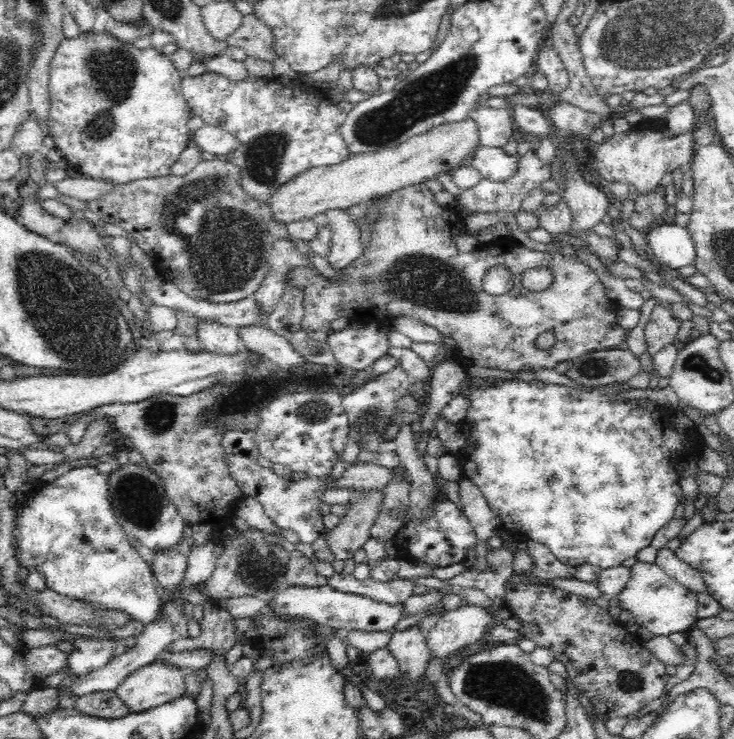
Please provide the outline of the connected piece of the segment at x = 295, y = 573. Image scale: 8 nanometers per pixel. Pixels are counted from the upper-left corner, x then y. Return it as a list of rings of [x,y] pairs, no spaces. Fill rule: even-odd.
[[[300,551],[290,552],[285,570],[285,583],[288,586],[319,587],[327,585],[327,580],[328,577],[318,574],[308,557]]]

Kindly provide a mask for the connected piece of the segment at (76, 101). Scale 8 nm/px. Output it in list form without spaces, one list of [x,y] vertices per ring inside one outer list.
[[[88,31],[80,33],[76,38],[64,39],[60,42],[60,46],[56,48],[52,60],[48,66],[49,70],[49,115],[48,115],[48,130],[56,149],[60,150],[64,155],[64,159],[72,170],[85,174],[86,177],[94,179],[104,179],[104,181],[113,181],[115,185],[128,184],[128,182],[142,180],[144,178],[162,178],[170,175],[171,167],[176,163],[180,154],[186,150],[188,142],[195,134],[188,129],[188,122],[191,116],[191,108],[188,106],[184,98],[179,70],[171,59],[161,53],[159,49],[149,47],[146,49],[136,48],[130,43],[124,43],[107,31],[96,33]]]

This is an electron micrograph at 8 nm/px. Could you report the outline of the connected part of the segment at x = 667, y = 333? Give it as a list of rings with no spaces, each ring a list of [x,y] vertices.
[[[658,300],[644,328],[647,350],[652,358],[665,344],[675,342],[680,323],[681,321],[672,314],[669,303]]]

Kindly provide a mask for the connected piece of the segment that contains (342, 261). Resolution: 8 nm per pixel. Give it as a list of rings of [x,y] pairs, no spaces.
[[[347,209],[327,210],[328,225],[332,231],[332,240],[327,255],[328,264],[332,269],[340,271],[348,267],[363,254],[362,241],[360,240],[360,230],[355,224]]]

